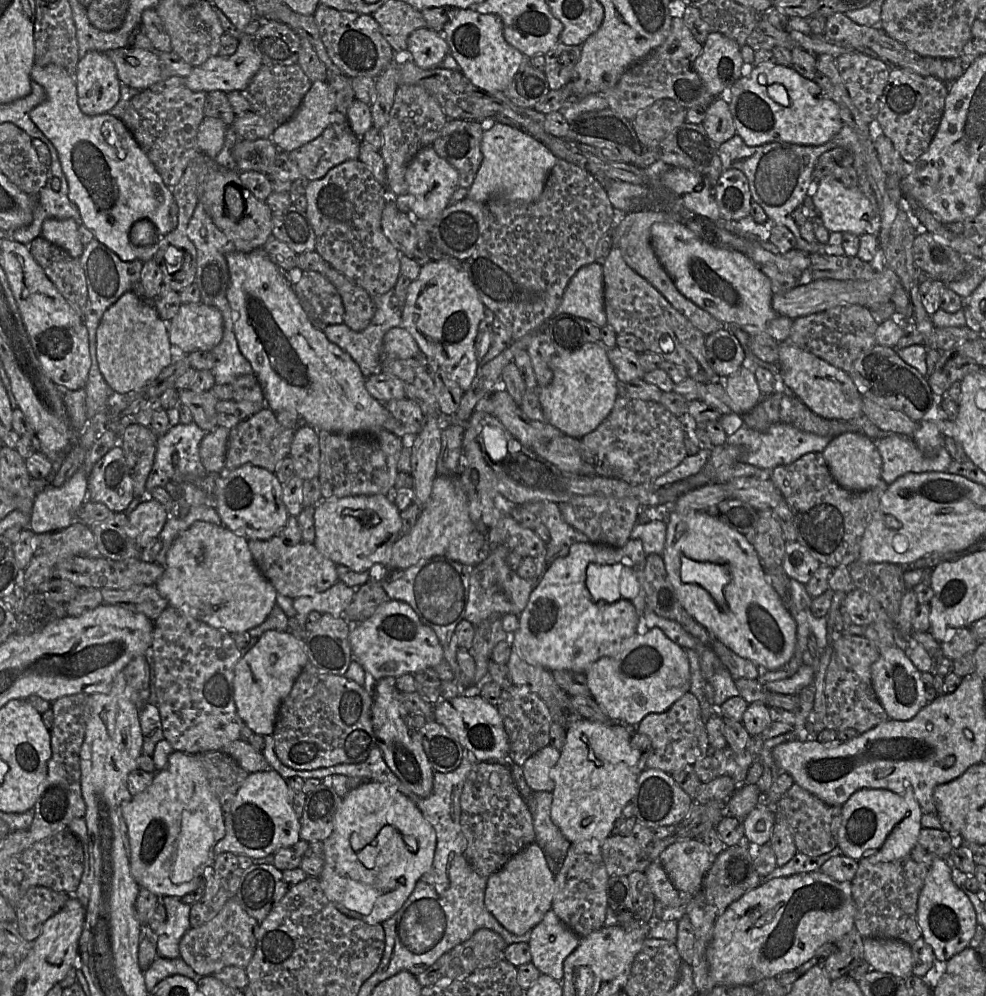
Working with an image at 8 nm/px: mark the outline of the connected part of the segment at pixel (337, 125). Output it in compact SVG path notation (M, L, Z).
M336 110L333 114L333 121L320 136L302 147L288 152L288 157L298 166L307 181L319 180L331 168L348 160L358 160L360 143L361 139L353 133L346 114Z

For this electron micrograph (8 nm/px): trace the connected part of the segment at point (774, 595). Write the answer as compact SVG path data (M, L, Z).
M670 509L666 519L666 540L662 554L665 569L674 587L675 593L684 609L701 625L703 625L714 637L741 657L751 660L758 667L769 671L779 670L784 667L793 657L797 642L797 624L790 611L784 606L778 593L770 582L770 577L764 571L759 556L750 541L738 531L713 517L704 511L692 510L689 512L677 512Z

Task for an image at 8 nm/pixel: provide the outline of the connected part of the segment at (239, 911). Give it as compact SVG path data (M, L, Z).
M235 897L229 898L212 920L184 934L179 943L180 958L201 977L212 976L229 966L245 970L255 952L258 925Z

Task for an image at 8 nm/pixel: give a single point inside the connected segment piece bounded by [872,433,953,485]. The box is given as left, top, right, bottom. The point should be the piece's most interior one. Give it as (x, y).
(900, 455)

